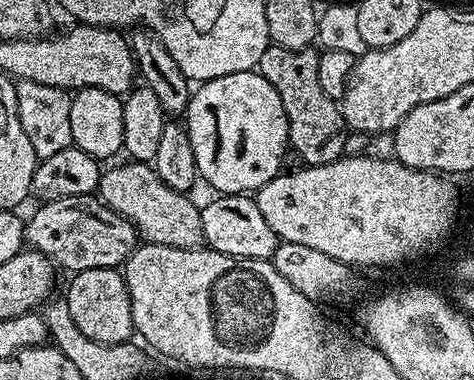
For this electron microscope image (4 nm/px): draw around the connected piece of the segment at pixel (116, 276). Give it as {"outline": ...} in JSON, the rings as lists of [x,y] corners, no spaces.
{"outline":[[[93,268],[81,270],[74,275],[71,287],[65,291],[69,304],[69,316],[73,316],[73,324],[81,328],[81,332],[89,340],[98,342],[126,342],[132,337],[135,325],[127,285],[118,269]]]}

